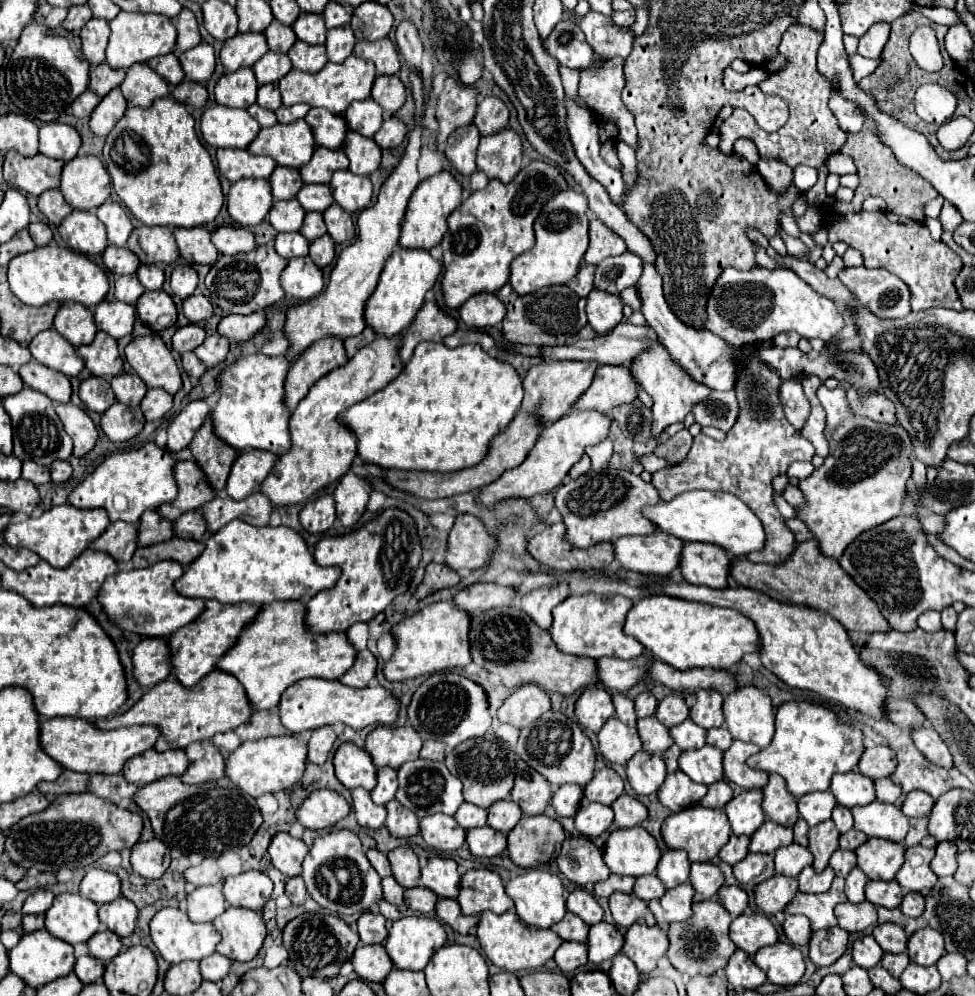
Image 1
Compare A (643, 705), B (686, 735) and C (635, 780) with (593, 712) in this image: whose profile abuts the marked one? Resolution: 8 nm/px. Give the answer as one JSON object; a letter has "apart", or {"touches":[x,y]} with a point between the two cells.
{"A":"apart","B":"apart","C":"apart"}

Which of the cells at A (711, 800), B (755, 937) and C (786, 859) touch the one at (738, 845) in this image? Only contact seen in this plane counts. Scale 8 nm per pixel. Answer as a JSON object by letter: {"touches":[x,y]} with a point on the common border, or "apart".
{"A":"apart","B":"apart","C":"apart"}

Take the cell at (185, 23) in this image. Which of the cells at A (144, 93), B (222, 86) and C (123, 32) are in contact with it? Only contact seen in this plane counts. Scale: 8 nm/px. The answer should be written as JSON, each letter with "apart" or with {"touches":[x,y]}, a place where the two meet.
{"A":"apart","B":"apart","C":{"touches":[176,34]}}

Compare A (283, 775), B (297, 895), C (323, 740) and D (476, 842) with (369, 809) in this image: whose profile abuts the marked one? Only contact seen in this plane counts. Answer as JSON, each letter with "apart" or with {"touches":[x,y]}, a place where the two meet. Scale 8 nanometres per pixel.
{"A":"apart","B":"apart","C":"apart","D":"apart"}

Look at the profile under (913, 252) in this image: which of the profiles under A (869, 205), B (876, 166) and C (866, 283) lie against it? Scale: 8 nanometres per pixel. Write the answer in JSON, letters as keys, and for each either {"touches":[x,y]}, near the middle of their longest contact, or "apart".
{"A":{"touches":[873,211]},"B":{"touches":[904,216]},"C":{"touches":[897,277]}}

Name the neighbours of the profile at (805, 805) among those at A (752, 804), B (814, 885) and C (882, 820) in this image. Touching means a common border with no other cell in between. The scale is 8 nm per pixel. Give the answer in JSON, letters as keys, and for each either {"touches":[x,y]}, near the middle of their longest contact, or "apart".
{"A":"apart","B":"apart","C":"apart"}

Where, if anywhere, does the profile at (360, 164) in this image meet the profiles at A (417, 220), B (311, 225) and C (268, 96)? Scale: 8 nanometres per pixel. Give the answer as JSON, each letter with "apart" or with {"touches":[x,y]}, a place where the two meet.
{"A":"apart","B":"apart","C":"apart"}

